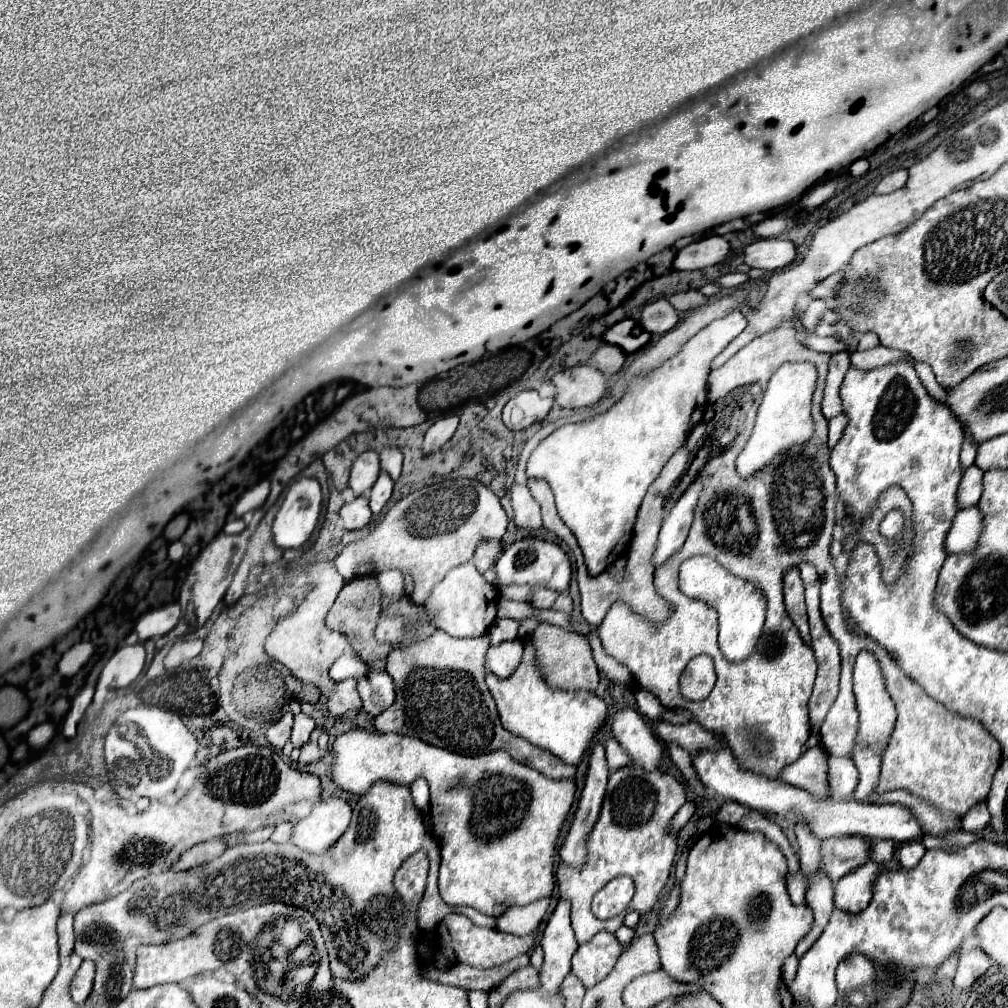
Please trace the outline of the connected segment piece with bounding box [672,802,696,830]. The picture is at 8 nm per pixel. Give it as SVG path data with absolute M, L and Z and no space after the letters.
M686 802L686 804L678 810L678 814L674 816L674 820L672 820L672 828L674 828L674 830L680 830L680 828L690 820L690 816L694 814L694 810L696 810L694 802Z

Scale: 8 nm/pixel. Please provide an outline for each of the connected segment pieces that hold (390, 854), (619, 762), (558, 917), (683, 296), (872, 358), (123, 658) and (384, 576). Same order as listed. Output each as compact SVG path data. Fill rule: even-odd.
M376 782L356 804L352 822L344 836L326 852L326 854L308 854L294 844L278 846L274 842L262 842L262 844L238 844L228 848L220 856L220 872L228 872L228 896L232 896L232 908L252 908L256 904L266 902L284 902L290 906L298 906L308 910L320 924L320 932L326 940L326 950L330 958L330 972L334 978L342 980L360 980L370 970L378 968L382 956L386 950L396 948L396 940L400 938L400 932L406 924L406 910L400 902L400 896L394 890L394 874L400 868L400 864L412 856L418 850L426 850L430 860L430 872L428 872L428 886L424 890L424 896L418 904L418 928L420 930L432 930L446 914L458 912L468 916L478 926L488 926L488 916L480 914L474 908L468 906L450 906L446 904L438 894L438 866L440 866L440 850L438 844L426 836L424 820L420 810L414 808L410 788L408 786L396 786L388 782Z
M610 738L610 740L606 742L606 760L608 760L610 772L620 770L622 766L632 764L632 758L624 752L624 748L622 748L614 738Z
M560 900L558 908L550 916L544 938L542 938L542 950L544 950L544 966L540 972L540 988L538 992L530 992L540 998L560 998L558 988L562 980L570 974L570 960L578 948L574 930L570 926L570 904L566 900Z
M690 290L690 292L678 292L678 294L670 296L668 300L670 300L670 302L674 304L674 308L678 308L680 312L700 308L700 306L704 306L704 304L708 302L708 298L706 298L702 292L698 292L698 290Z
M876 346L876 348L870 348L870 350L862 350L862 352L856 350L856 352L852 352L850 360L860 370L866 370L866 368L884 366L888 362L898 362L902 356L904 356L904 352L900 352L900 350L888 350L884 346Z
M128 644L118 646L112 658L102 668L98 686L112 690L128 688L140 676L144 668L144 660L146 660L144 646L128 646Z
M386 570L386 572L380 572L376 576L378 580L378 586L384 594L384 600L382 600L382 606L386 608L390 602L398 600L400 596L404 596L404 578L402 578L402 572L400 570Z

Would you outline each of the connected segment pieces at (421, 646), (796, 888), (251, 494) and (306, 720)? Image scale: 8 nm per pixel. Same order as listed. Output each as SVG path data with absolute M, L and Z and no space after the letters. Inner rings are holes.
M438 630L434 632L434 636L426 640L414 642L406 648L392 650L388 654L386 670L390 670L390 678L394 680L394 686L396 686L396 702L386 712L376 716L376 730L382 734L394 732L394 734L416 736L432 746L448 748L462 756L480 756L494 750L506 750L514 760L542 772L548 778L554 778L554 780L574 778L576 768L564 764L560 758L552 756L550 752L544 752L532 744L524 744L522 738L498 736L498 720L496 720L496 714L492 714L492 694L486 686L486 672L484 672L484 660L486 660L488 648L490 648L490 634L484 634L478 638L452 638L446 632Z
M796 872L786 876L786 886L788 886L788 894L792 904L802 904L804 902L804 892L806 892L806 884L804 884L804 872Z
M260 480L258 484L250 486L250 488L238 498L238 502L236 502L234 508L232 508L232 514L238 516L238 518L242 518L246 512L254 512L254 510L262 508L264 502L266 502L266 498L268 498L268 494L270 494L270 482L268 482L268 480Z
M298 714L298 716L294 718L292 744L294 744L296 748L302 748L304 742L308 742L308 738L310 738L310 734L312 734L314 728L316 728L316 724L314 724L314 720L312 720L310 716L306 716L306 714Z

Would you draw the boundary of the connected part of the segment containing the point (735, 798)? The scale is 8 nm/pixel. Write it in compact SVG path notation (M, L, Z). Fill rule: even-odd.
M724 746L716 754L710 750L702 750L694 758L694 770L698 778L702 780L706 792L714 800L726 800L726 802L738 802L748 808L754 808L758 812L770 812L778 816L788 816L794 820L794 816L800 816L808 828L814 832L816 838L832 838L832 836L862 836L866 840L878 840L888 838L894 842L910 842L912 838L920 838L922 830L918 820L900 804L868 804L858 800L816 800L810 792L794 788L790 784L770 780L762 774L742 770L732 756L732 750Z

